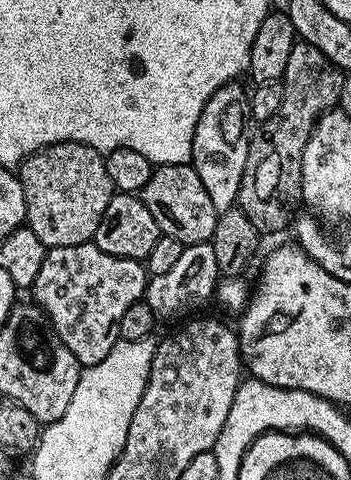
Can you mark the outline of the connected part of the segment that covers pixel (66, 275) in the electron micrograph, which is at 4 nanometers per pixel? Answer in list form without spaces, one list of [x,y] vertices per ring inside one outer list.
[[[92,241],[74,247],[48,249],[30,290],[35,304],[43,309],[52,329],[70,347],[81,366],[102,363],[120,336],[118,319],[130,303],[145,296],[149,276],[145,266],[134,259],[106,255]]]

